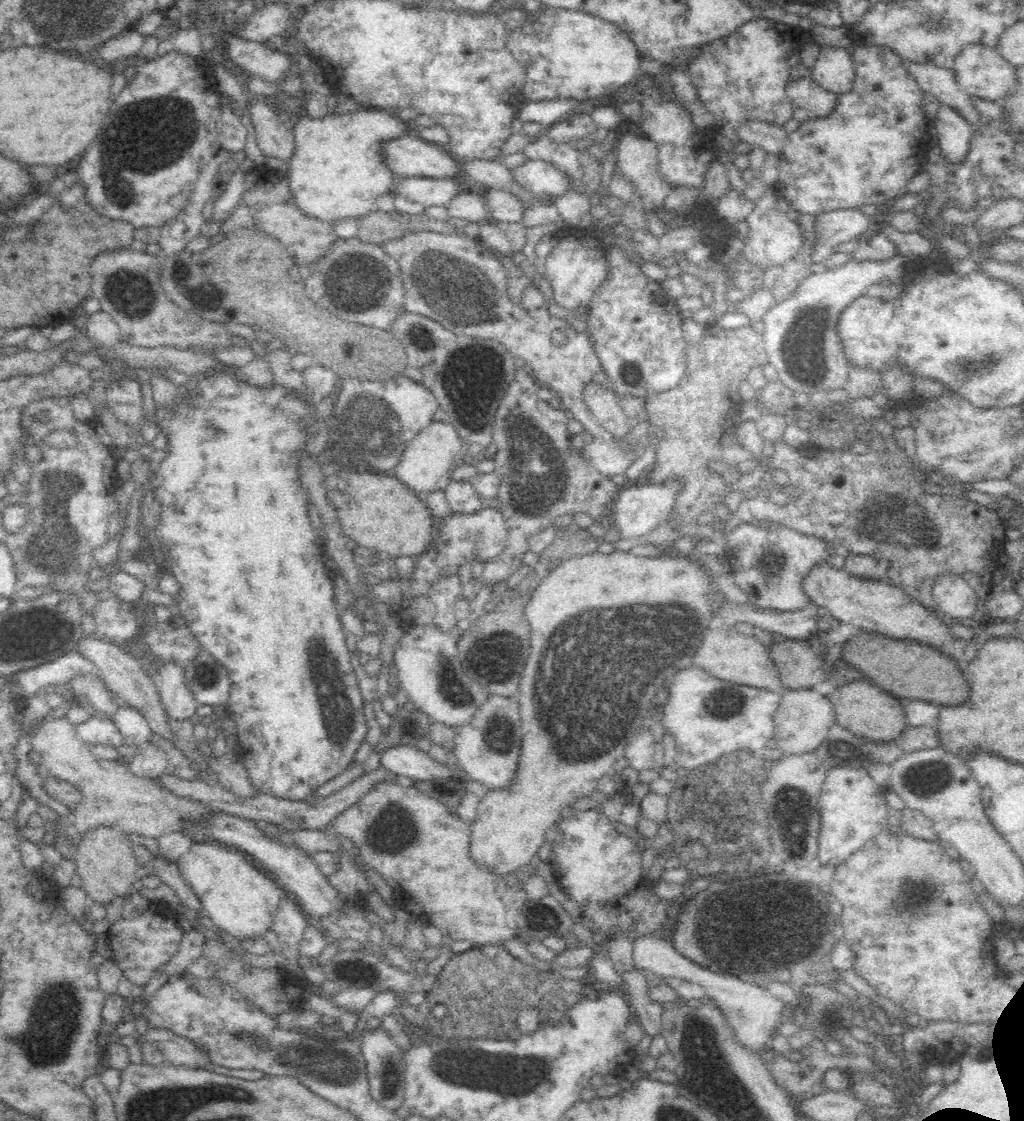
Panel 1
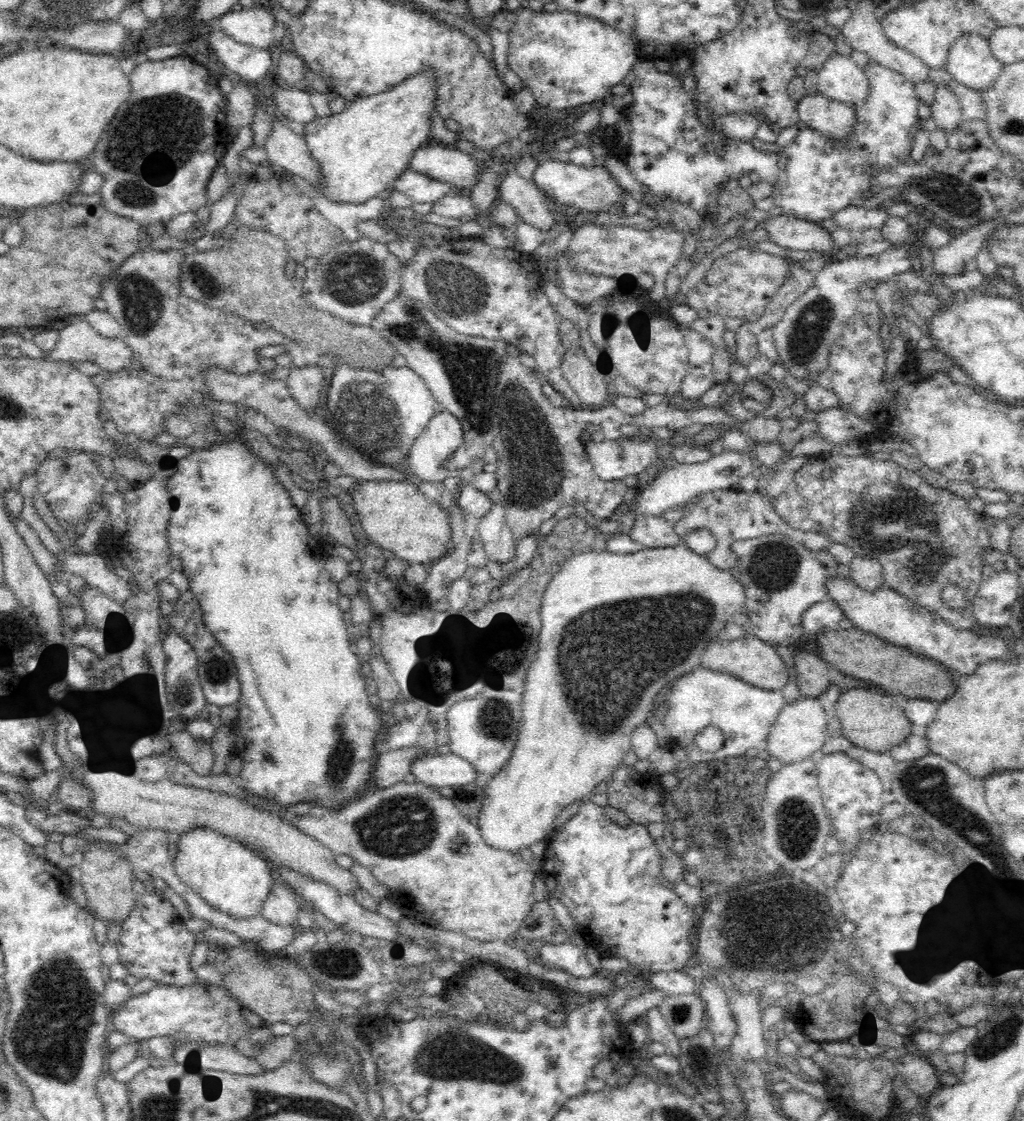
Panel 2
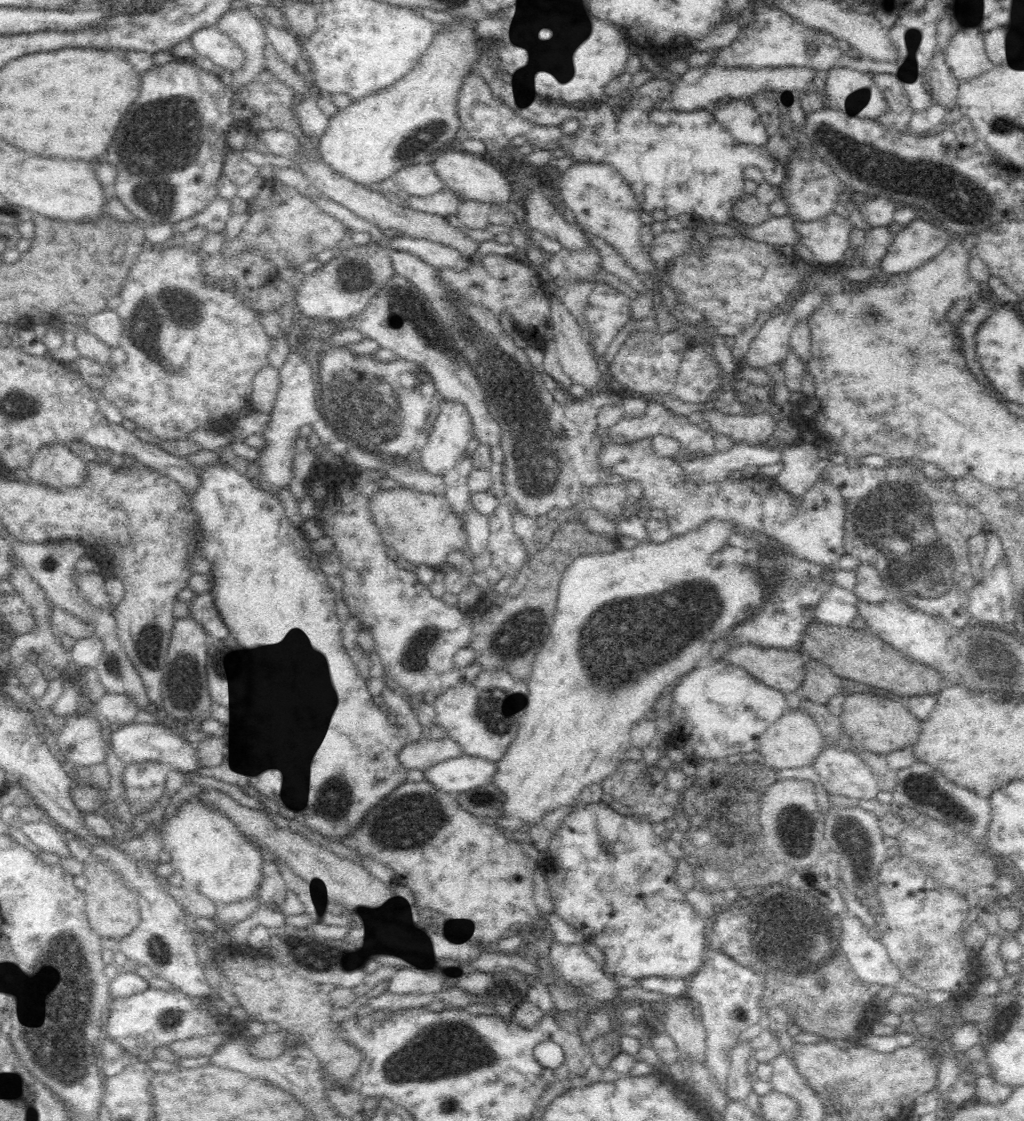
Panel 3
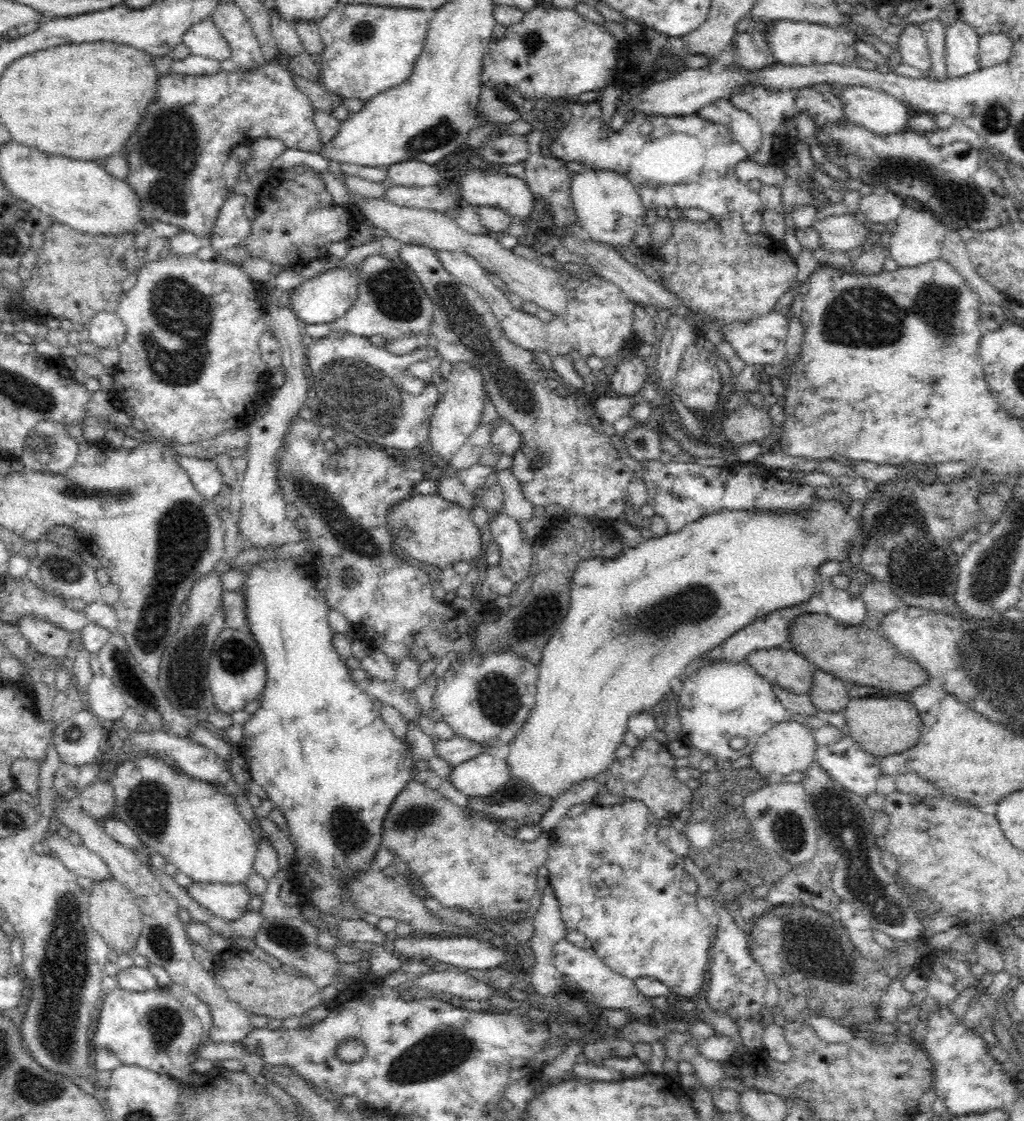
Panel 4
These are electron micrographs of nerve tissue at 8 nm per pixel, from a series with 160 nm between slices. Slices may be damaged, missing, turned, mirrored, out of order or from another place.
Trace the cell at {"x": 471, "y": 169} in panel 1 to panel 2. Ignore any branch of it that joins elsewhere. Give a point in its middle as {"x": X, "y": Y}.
{"x": 529, "y": 201}

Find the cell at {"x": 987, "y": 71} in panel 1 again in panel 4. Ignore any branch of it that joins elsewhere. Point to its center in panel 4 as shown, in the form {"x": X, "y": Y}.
{"x": 963, "y": 44}

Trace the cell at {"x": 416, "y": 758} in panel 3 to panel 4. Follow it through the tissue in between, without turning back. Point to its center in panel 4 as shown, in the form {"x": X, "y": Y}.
{"x": 456, "y": 750}

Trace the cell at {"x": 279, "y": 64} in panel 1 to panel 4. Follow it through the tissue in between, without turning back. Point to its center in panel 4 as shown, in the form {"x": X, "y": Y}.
{"x": 204, "y": 38}

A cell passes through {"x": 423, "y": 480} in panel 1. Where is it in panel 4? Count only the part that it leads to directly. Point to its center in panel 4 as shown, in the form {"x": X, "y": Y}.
{"x": 454, "y": 420}

